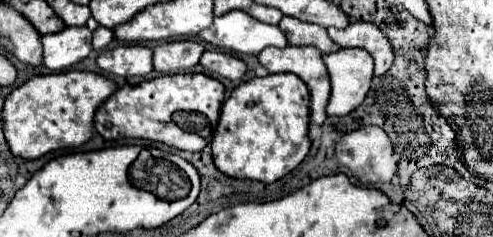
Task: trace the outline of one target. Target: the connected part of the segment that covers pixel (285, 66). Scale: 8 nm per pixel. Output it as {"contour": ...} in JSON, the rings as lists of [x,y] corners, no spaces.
{"contour":[[[285,46],[265,48],[259,54],[259,62],[269,72],[293,72],[311,92],[311,122],[325,122],[325,106],[329,98],[329,74],[321,60],[321,52],[313,46]]]}

